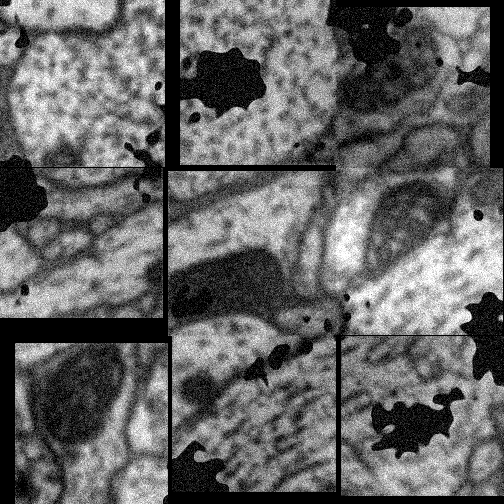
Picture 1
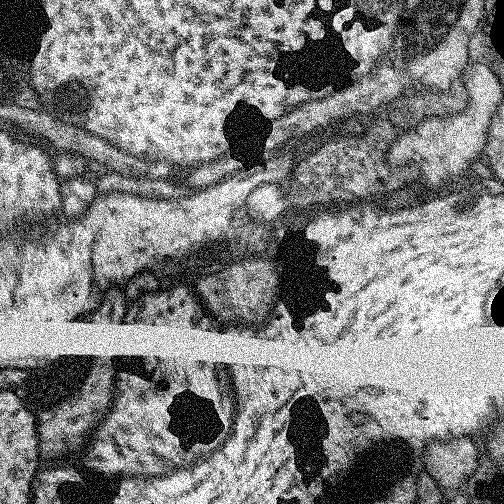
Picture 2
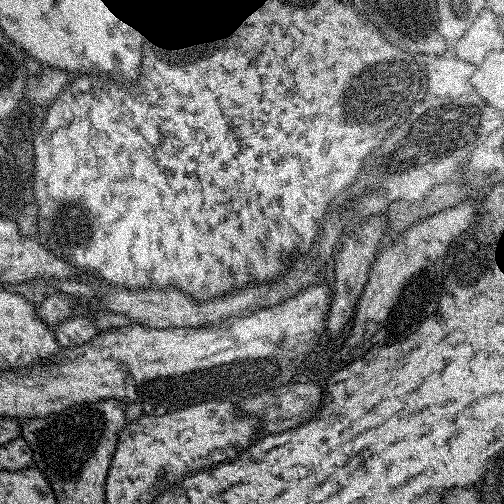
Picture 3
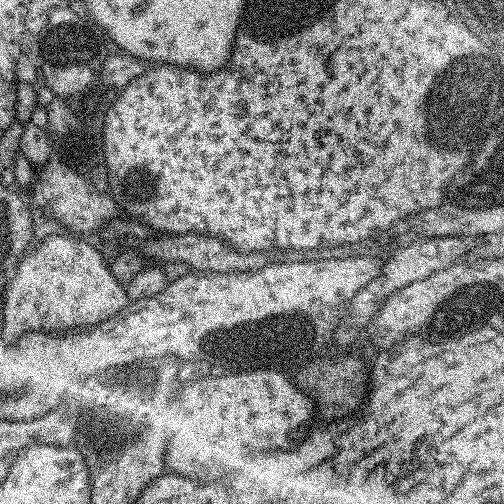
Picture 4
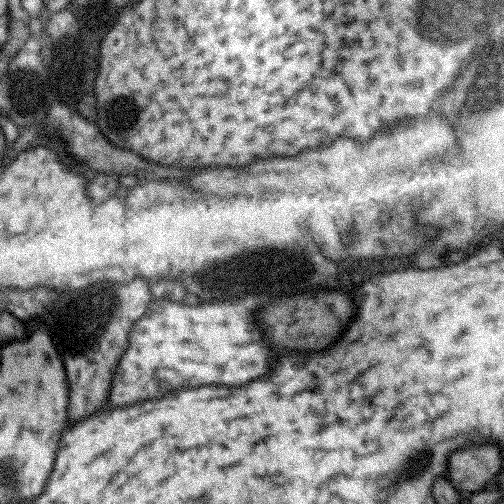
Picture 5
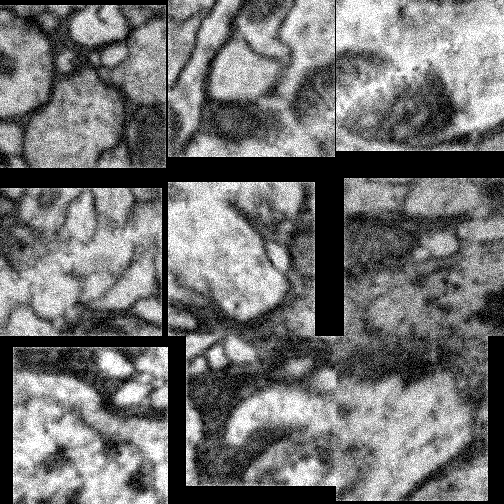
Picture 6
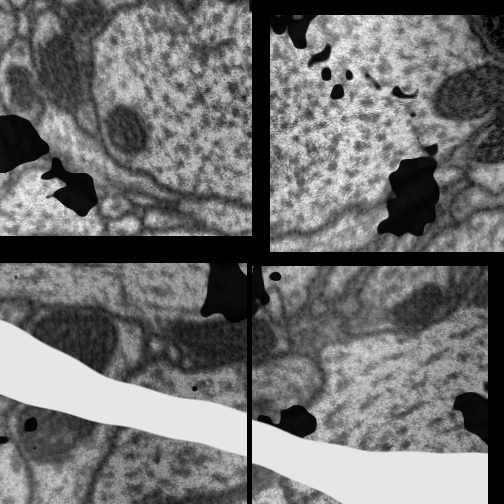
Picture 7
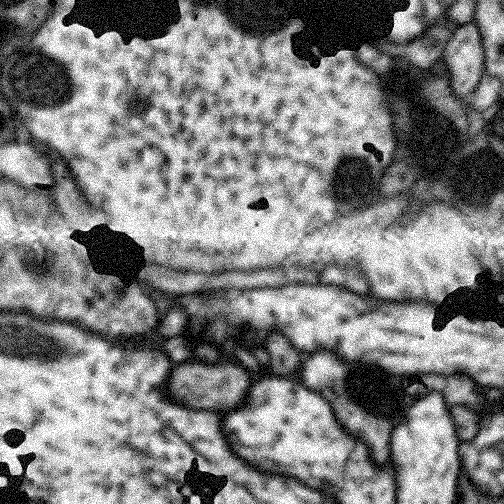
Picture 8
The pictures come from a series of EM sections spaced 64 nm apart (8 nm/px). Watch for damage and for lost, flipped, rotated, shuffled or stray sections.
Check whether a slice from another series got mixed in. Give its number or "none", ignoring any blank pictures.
6

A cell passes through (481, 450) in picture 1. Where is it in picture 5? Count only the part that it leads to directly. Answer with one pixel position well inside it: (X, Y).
(444, 492)

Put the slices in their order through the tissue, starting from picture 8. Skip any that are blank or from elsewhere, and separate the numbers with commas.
8, 2, 5, 7, 3, 4, 1

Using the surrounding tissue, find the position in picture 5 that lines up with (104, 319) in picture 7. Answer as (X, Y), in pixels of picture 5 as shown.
(111, 292)

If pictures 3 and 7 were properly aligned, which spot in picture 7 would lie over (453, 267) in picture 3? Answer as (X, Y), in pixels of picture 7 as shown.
(477, 280)

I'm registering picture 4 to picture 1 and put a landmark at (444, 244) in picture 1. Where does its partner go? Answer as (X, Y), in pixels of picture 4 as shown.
(499, 335)

